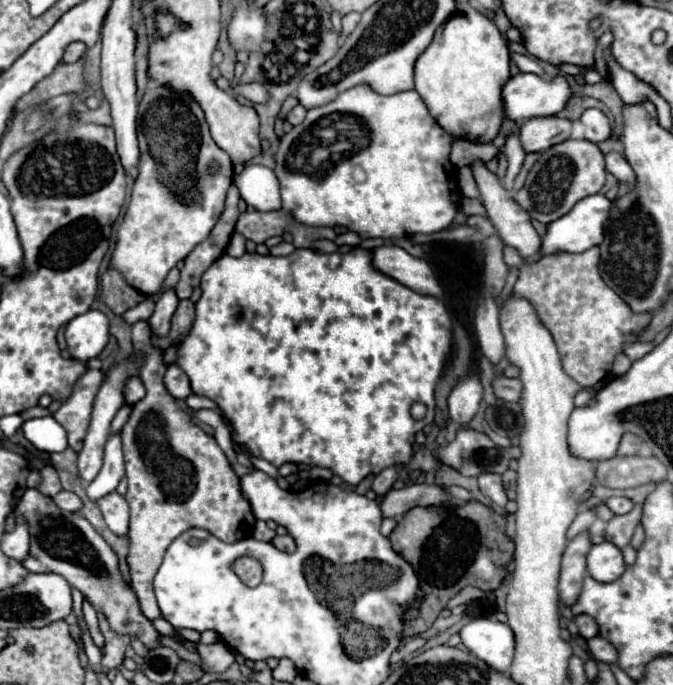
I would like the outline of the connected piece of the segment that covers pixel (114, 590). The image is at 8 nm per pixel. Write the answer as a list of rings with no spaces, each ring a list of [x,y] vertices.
[[[27,489],[17,503],[17,519],[23,519],[31,529],[31,553],[23,561],[23,567],[27,567],[31,573],[63,575],[97,611],[103,611],[109,627],[115,633],[133,635],[147,649],[159,647],[161,635],[139,611],[139,599],[135,599],[135,591],[131,591],[131,585],[125,583],[119,571],[117,553],[85,517],[79,513],[65,513],[63,517],[63,511],[53,503],[51,497],[39,493],[37,489]]]

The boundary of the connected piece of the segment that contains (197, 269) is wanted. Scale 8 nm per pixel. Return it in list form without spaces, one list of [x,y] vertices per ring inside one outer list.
[[[231,185],[229,193],[227,193],[227,201],[225,201],[225,211],[221,215],[221,219],[215,223],[215,227],[211,229],[209,237],[199,243],[185,259],[183,267],[181,267],[181,279],[177,283],[177,297],[179,299],[189,299],[193,287],[199,285],[201,275],[211,267],[211,263],[215,259],[219,259],[225,253],[225,247],[235,231],[235,223],[239,217],[239,191],[235,185]]]

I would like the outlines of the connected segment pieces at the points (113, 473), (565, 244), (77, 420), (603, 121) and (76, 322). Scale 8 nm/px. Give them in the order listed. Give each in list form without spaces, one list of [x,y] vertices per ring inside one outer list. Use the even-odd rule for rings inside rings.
[[[113,433],[105,445],[105,459],[99,475],[95,481],[87,485],[87,497],[91,501],[97,501],[105,497],[107,493],[113,493],[125,475],[125,463],[123,463],[123,451],[121,451],[121,437],[119,433]]]
[[[595,193],[595,195],[589,195],[589,197],[581,199],[567,215],[563,215],[561,219],[553,221],[547,227],[547,235],[543,237],[541,253],[543,255],[559,253],[559,251],[583,253],[583,251],[591,249],[593,245],[599,245],[603,241],[603,223],[607,221],[609,211],[611,211],[611,201],[601,193]]]
[[[87,369],[85,375],[75,383],[73,395],[53,413],[55,421],[67,431],[69,447],[79,451],[83,447],[83,439],[87,435],[87,427],[91,421],[91,409],[95,395],[103,383],[103,371]]]
[[[587,109],[581,115],[581,125],[585,129],[585,139],[593,141],[593,143],[601,143],[607,141],[611,137],[611,125],[609,119],[605,117],[603,111],[599,109]]]
[[[87,311],[71,319],[65,327],[67,351],[73,359],[87,363],[97,357],[109,341],[109,321],[101,311]]]

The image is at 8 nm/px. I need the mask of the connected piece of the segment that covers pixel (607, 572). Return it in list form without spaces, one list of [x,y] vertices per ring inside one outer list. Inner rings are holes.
[[[603,541],[591,547],[587,555],[587,569],[593,579],[601,583],[609,583],[615,581],[619,575],[623,575],[627,565],[623,563],[621,549],[609,541]]]

